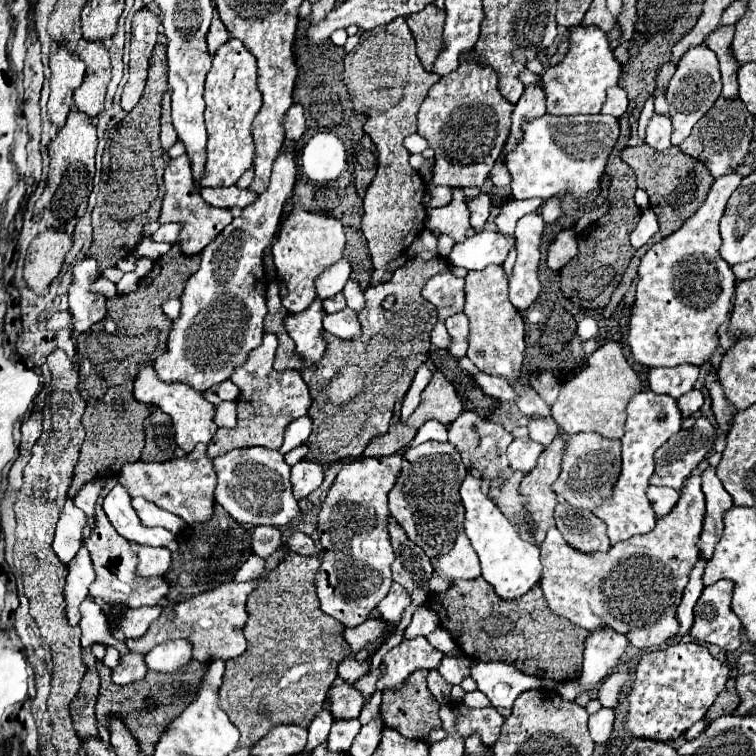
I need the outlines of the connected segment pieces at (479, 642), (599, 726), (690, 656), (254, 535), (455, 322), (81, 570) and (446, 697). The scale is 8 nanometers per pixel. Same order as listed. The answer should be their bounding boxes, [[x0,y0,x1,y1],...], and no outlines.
[[427,578,587,682],[589,710,613,744],[627,642,731,742],[251,526,281,558],[445,312,469,358],[63,543,95,626],[427,670,452,704]]

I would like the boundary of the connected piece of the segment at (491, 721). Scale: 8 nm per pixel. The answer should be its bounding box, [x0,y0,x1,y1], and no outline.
[453,704,505,746]

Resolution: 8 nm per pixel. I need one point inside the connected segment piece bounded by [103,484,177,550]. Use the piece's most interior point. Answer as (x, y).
(117, 504)

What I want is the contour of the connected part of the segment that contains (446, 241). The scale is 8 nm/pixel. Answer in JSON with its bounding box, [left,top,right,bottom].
[438,234,454,258]

